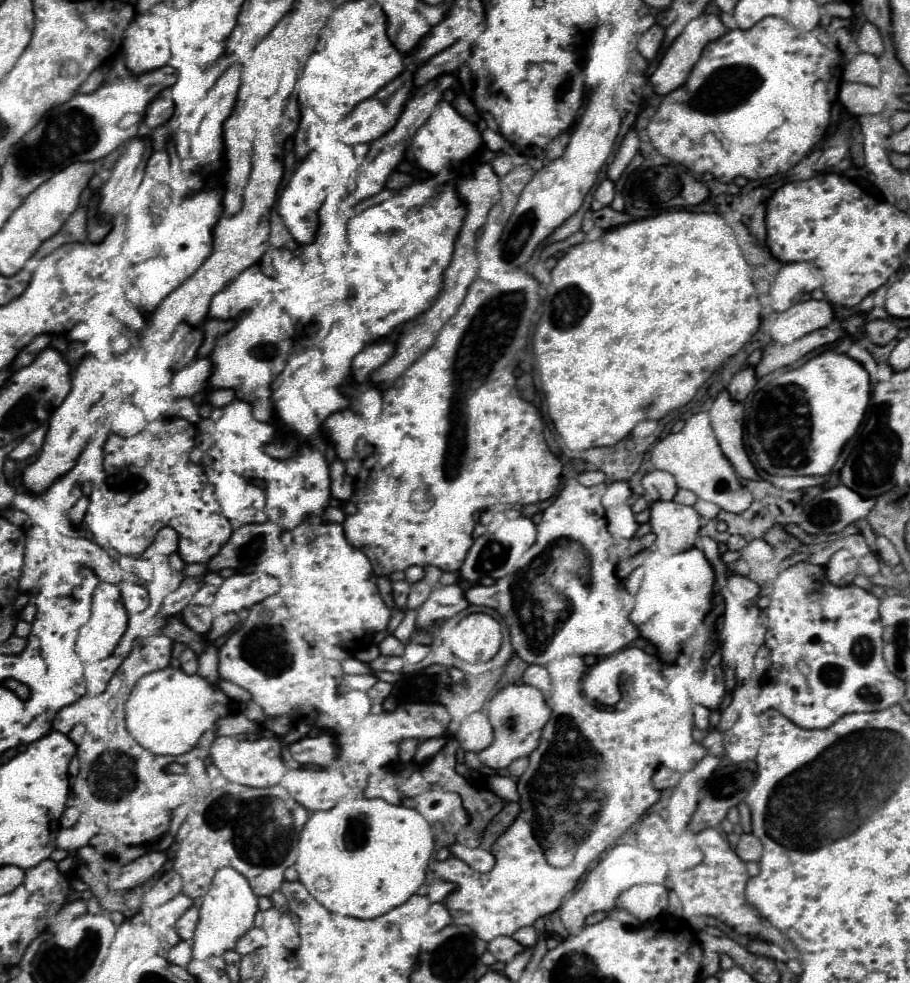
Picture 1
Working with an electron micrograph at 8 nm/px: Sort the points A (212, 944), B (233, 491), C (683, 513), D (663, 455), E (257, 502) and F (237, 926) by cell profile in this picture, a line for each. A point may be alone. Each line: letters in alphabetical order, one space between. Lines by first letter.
A F
B E
C
D

